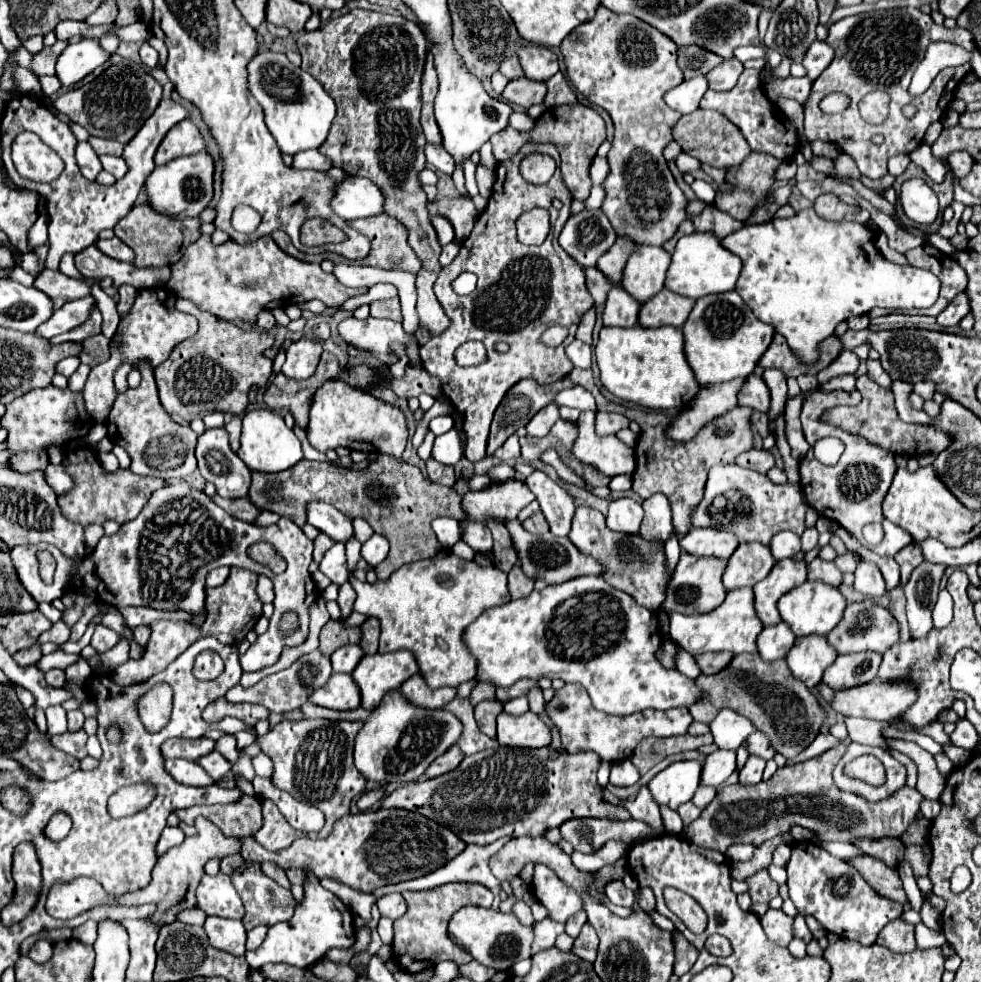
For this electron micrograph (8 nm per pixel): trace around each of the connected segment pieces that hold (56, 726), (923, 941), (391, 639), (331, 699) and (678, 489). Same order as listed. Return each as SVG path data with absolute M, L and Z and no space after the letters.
M50 706L46 708L46 718L48 718L48 734L58 736L66 732L66 712L62 706Z
M918 922L916 924L916 942L918 942L920 950L928 950L928 948L946 944L946 938L944 938L942 930L932 930L924 922Z
M350 540L346 546L350 584L358 594L354 612L380 620L382 634L378 652L410 650L418 662L418 674L432 690L444 686L456 688L462 682L472 680L476 676L476 662L462 644L462 632L484 610L502 606L510 600L506 574L496 566L480 568L474 562L460 560L450 550L440 550L436 558L404 564L388 580L368 584L354 578L352 572L361 559L361 546L358 540Z
M332 674L322 688L308 696L308 700L330 710L354 710L360 706L360 690L356 690L350 674Z
M574 368L568 374L568 378L574 384L580 384L588 392L594 394L598 410L620 412L620 414L624 414L630 420L640 424L640 440L636 444L636 470L632 474L632 490L636 494L640 494L642 498L648 498L654 492L662 492L668 498L668 502L670 502L672 524L674 524L676 534L680 534L680 536L684 536L690 530L690 510L704 496L704 484L706 484L708 470L712 466L716 466L716 464L734 464L734 458L738 454L742 454L742 452L752 448L752 432L750 432L750 414L752 414L752 410L746 410L742 406L736 406L728 414L724 414L724 416L716 418L714 422L710 422L708 426L704 426L704 430L700 430L700 434L696 434L696 438L692 442L676 444L676 442L670 442L664 436L664 426L670 420L666 414L632 410L632 408L624 408L620 404L608 402L600 394L600 390L596 388L596 384L592 380L592 370Z

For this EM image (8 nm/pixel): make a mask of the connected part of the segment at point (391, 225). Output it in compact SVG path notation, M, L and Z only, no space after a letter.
M376 214L366 220L350 220L348 226L370 238L370 252L366 258L354 262L360 266L376 266L384 270L404 270L416 274L422 266L420 258L408 244L408 228L398 218Z

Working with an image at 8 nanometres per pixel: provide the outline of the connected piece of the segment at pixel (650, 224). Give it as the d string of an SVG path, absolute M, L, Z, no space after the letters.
M598 6L596 16L594 16L592 20L588 20L588 22L584 22L584 24L576 26L576 30L572 30L572 32L564 38L564 42L560 44L560 52L562 52L562 56L564 56L564 64L566 64L566 74L568 74L568 80L574 84L574 88L576 88L580 94L584 94L584 96L586 96L592 104L596 104L596 106L604 108L604 110L612 116L612 122L614 122L614 140L612 140L612 148L610 148L610 152L608 152L610 174L608 174L608 176L606 176L606 180L602 182L602 188L606 190L606 198L604 198L604 202L602 202L602 210L606 212L606 216L608 216L608 220L612 222L612 226L616 226L616 236L618 236L618 238L632 238L632 242L634 242L634 244L638 244L638 246L642 246L642 244L646 244L646 246L662 246L666 240L670 240L670 238L676 234L678 226L680 226L684 220L692 220L692 224L694 224L696 232L712 232L712 234L716 234L718 238L724 238L724 236L728 236L728 234L732 234L734 230L738 230L738 228L742 228L742 226L744 226L744 222L734 220L732 216L724 214L722 210L716 210L716 206L714 206L714 204L706 204L706 208L704 208L698 216L688 214L686 206L688 206L688 202L690 202L690 200L688 200L688 198L684 196L684 192L678 188L678 184L676 184L676 180L674 180L672 172L668 170L668 164L666 164L666 160L664 160L664 156L662 156L664 146L666 146L668 142L672 142L672 126L674 126L674 124L680 120L680 116L682 116L680 112L676 112L676 110L668 108L668 106L664 104L662 96L664 96L664 92L666 92L666 90L670 90L670 88L678 86L678 84L684 80L684 78L682 78L682 70L680 70L680 68L678 68L678 64L676 64L676 44L674 44L668 36L664 36L660 30L656 30L656 28L648 26L646 22L642 22L640 18L636 18L636 16L632 16L632 14L614 14L614 12L610 12L608 8Z

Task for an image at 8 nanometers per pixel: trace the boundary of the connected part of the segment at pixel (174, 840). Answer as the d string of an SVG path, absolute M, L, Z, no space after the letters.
M166 826L164 832L162 832L162 836L160 836L160 840L158 840L158 846L156 846L156 848L158 848L158 856L164 854L164 850L180 844L182 840L184 840L184 832L182 832L178 826L176 826L176 828Z

